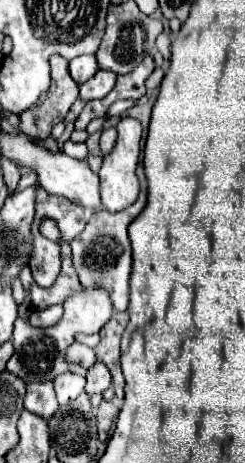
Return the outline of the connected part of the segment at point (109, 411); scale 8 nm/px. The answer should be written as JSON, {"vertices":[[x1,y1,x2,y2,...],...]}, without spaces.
{"vertices":[[102,400,102,404,98,406,98,416,96,416,96,420,98,420,98,434,100,434,102,440,106,440,106,436,112,430,116,418,118,418,118,408,112,402]]}

